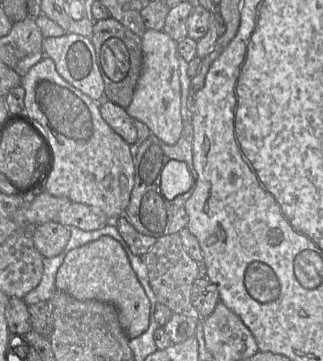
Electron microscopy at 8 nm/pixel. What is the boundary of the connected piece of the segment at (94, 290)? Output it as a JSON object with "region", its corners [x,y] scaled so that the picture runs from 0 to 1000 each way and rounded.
{"region":[[[322,651],[300,665],[223,690],[201,709],[170,770],[173,803],[245,831],[307,831],[353,845],[368,892],[399,939],[443,925],[464,895],[464,834],[415,753],[375,676]]]}

